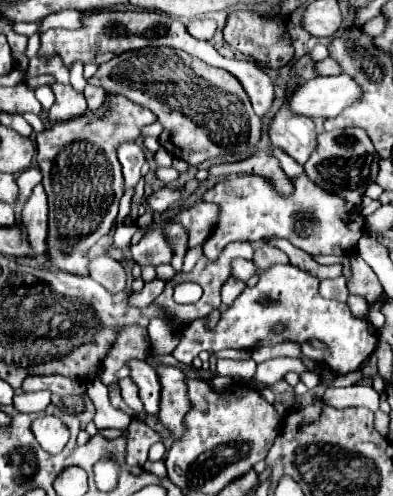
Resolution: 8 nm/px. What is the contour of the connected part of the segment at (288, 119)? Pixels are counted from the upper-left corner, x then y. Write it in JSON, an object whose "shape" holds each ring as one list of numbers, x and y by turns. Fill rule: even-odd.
{"shape":[[282,106,282,110,272,120,268,136,274,146,286,150,298,164,306,164,318,144,318,132,312,118,296,114,288,106]]}

